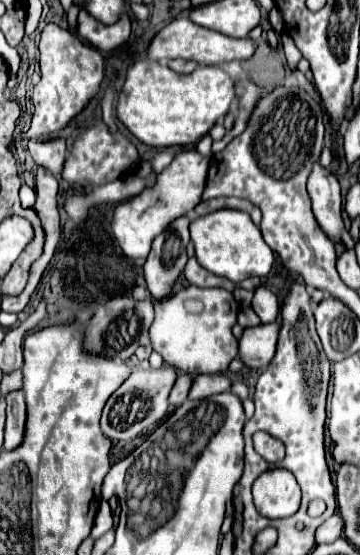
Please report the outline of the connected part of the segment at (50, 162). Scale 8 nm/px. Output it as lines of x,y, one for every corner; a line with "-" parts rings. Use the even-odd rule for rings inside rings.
53,139
53,141
29,141
29,153
33,157
33,161
41,167
45,167
47,171
51,171
53,175
61,175
63,171
63,163
67,159
67,147
63,139

